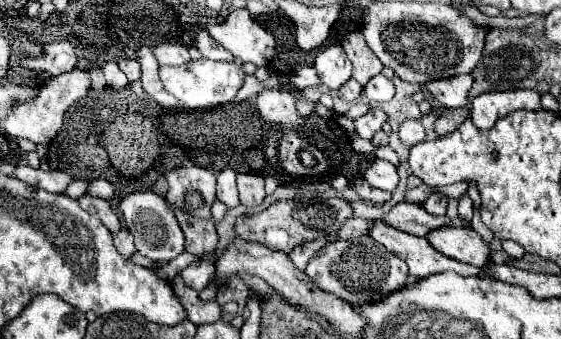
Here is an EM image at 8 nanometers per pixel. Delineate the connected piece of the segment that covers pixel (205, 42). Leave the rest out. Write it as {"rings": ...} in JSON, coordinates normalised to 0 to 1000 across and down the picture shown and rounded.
{"rings":[[[355,88],[351,112],[348,112],[348,136],[373,177],[398,177],[398,183],[415,183],[419,177],[412,165],[412,153],[405,153],[401,142],[394,142],[394,130],[387,130],[387,118],[380,118],[373,106],[369,88]]]}

